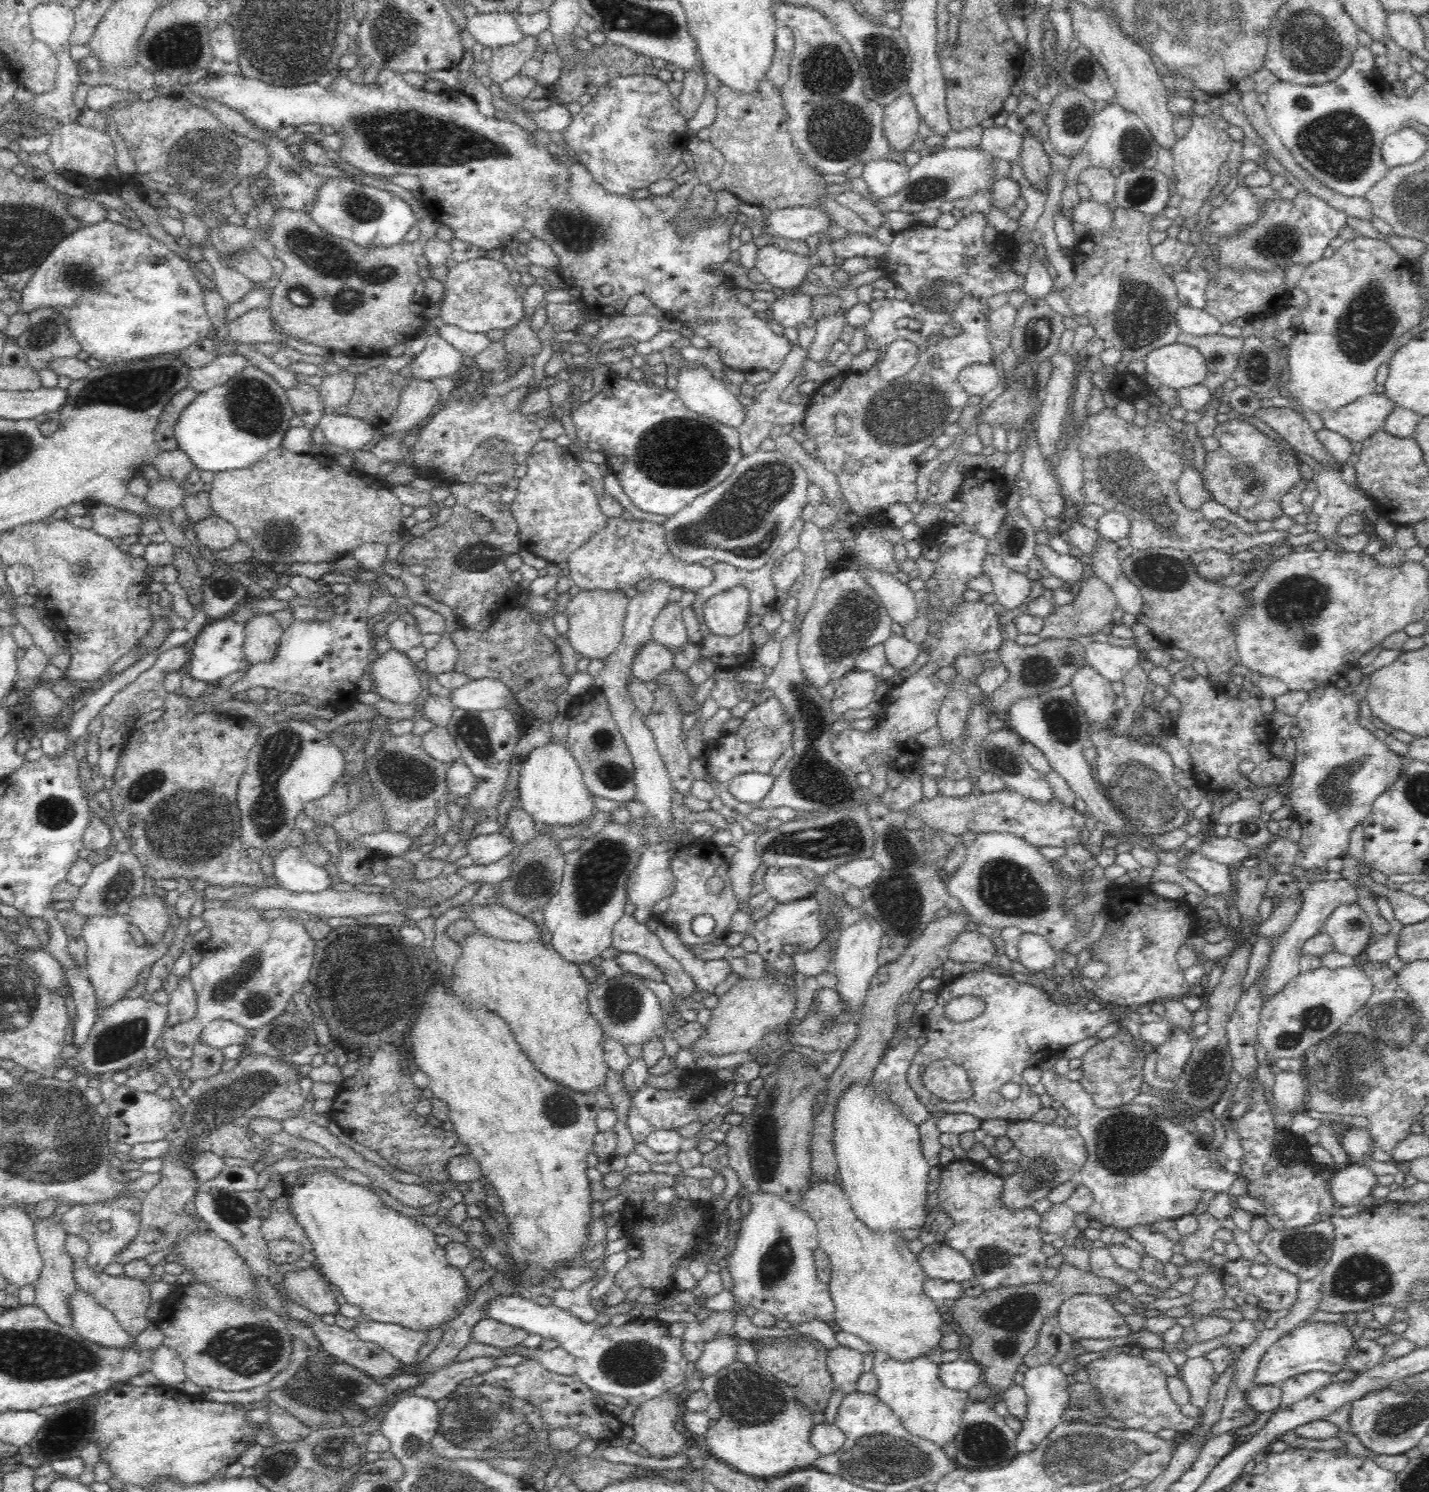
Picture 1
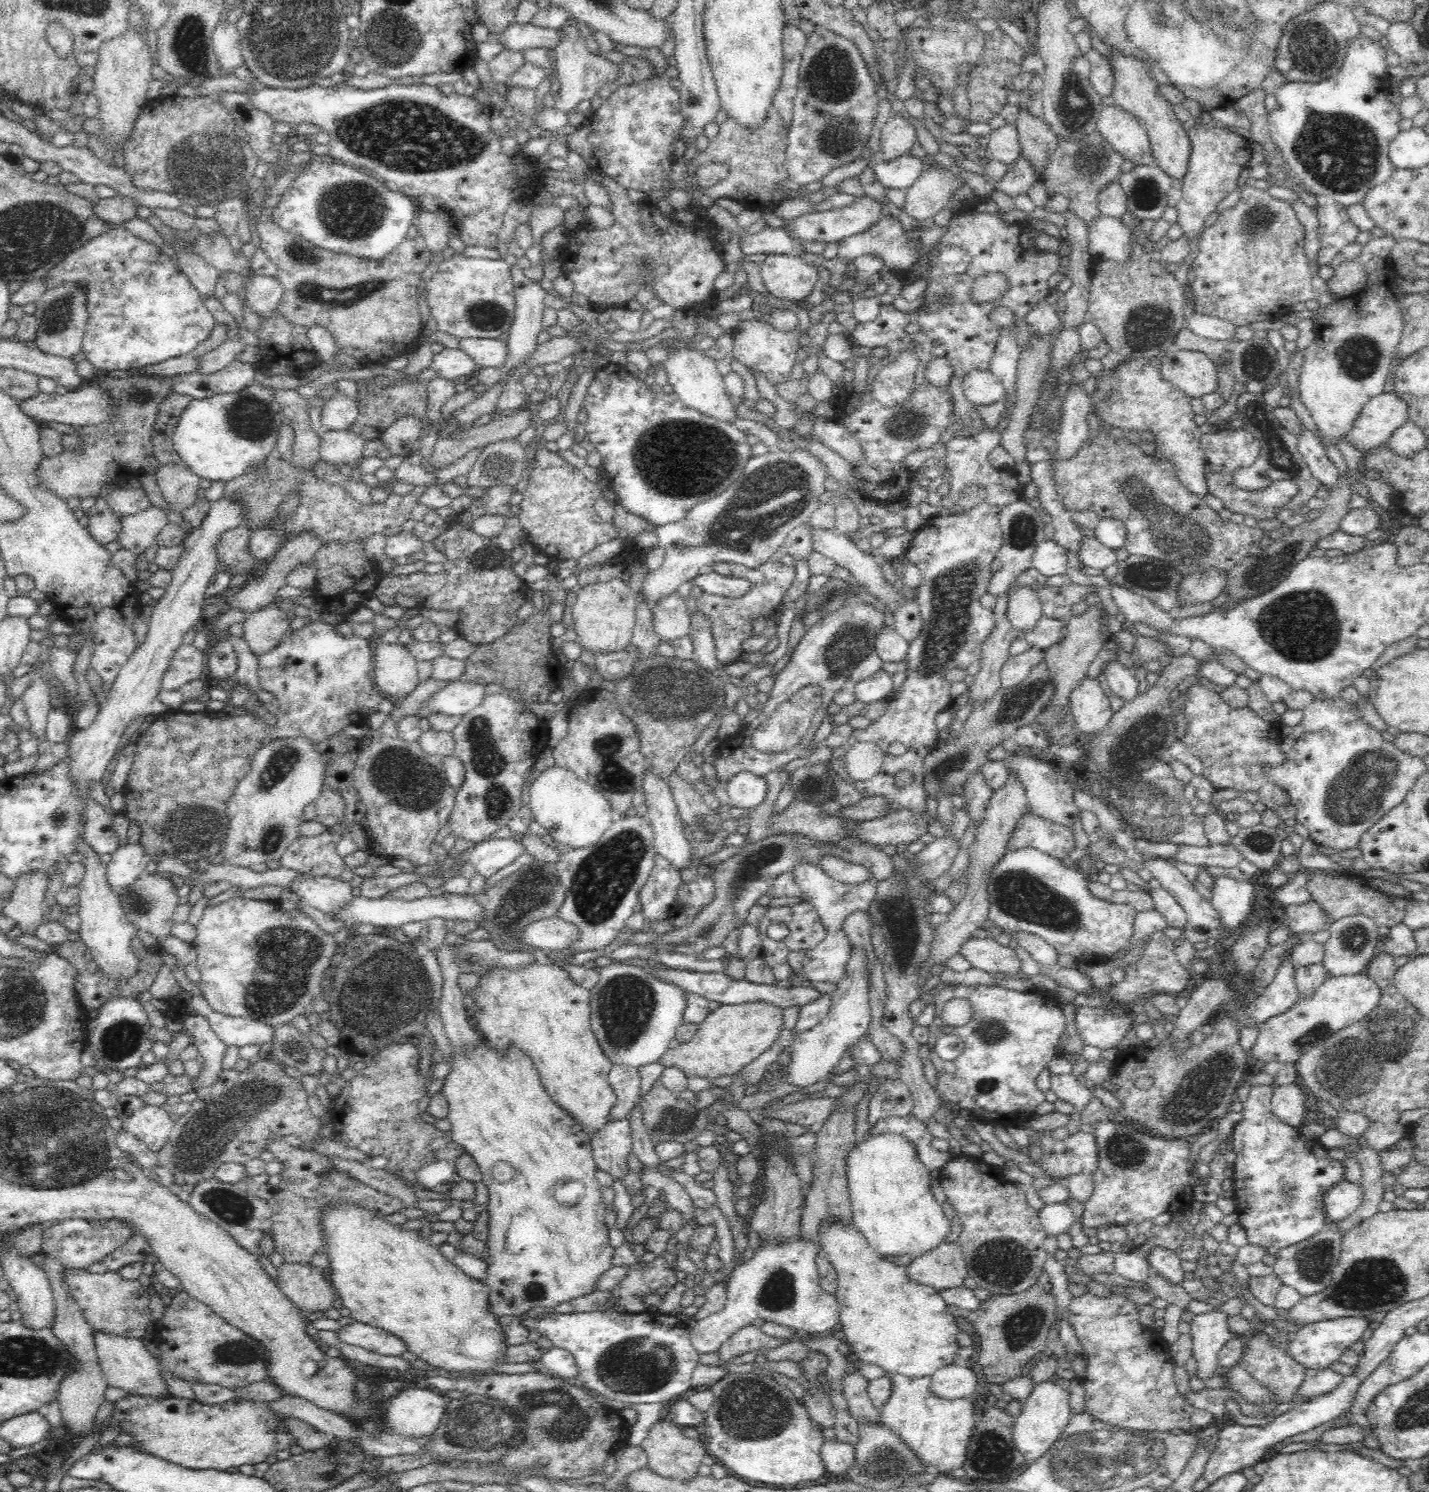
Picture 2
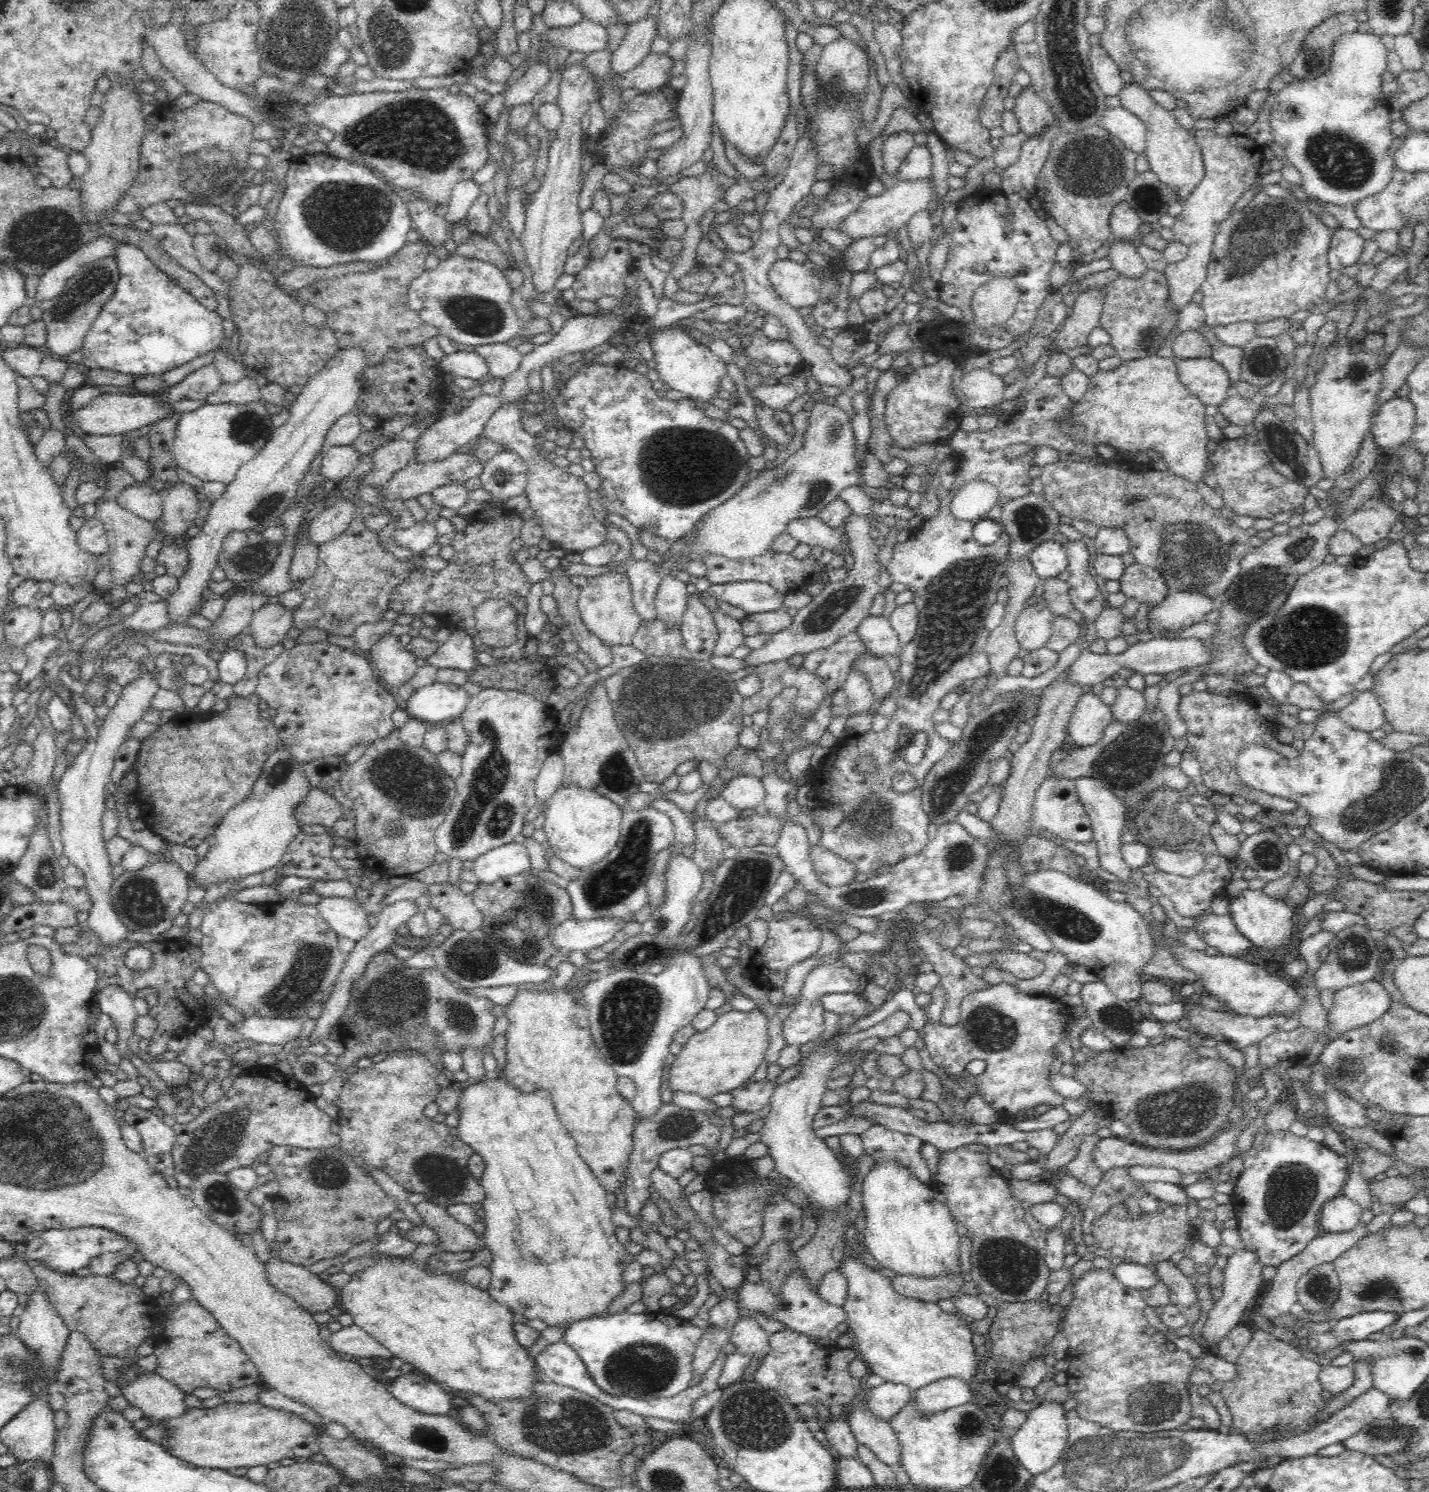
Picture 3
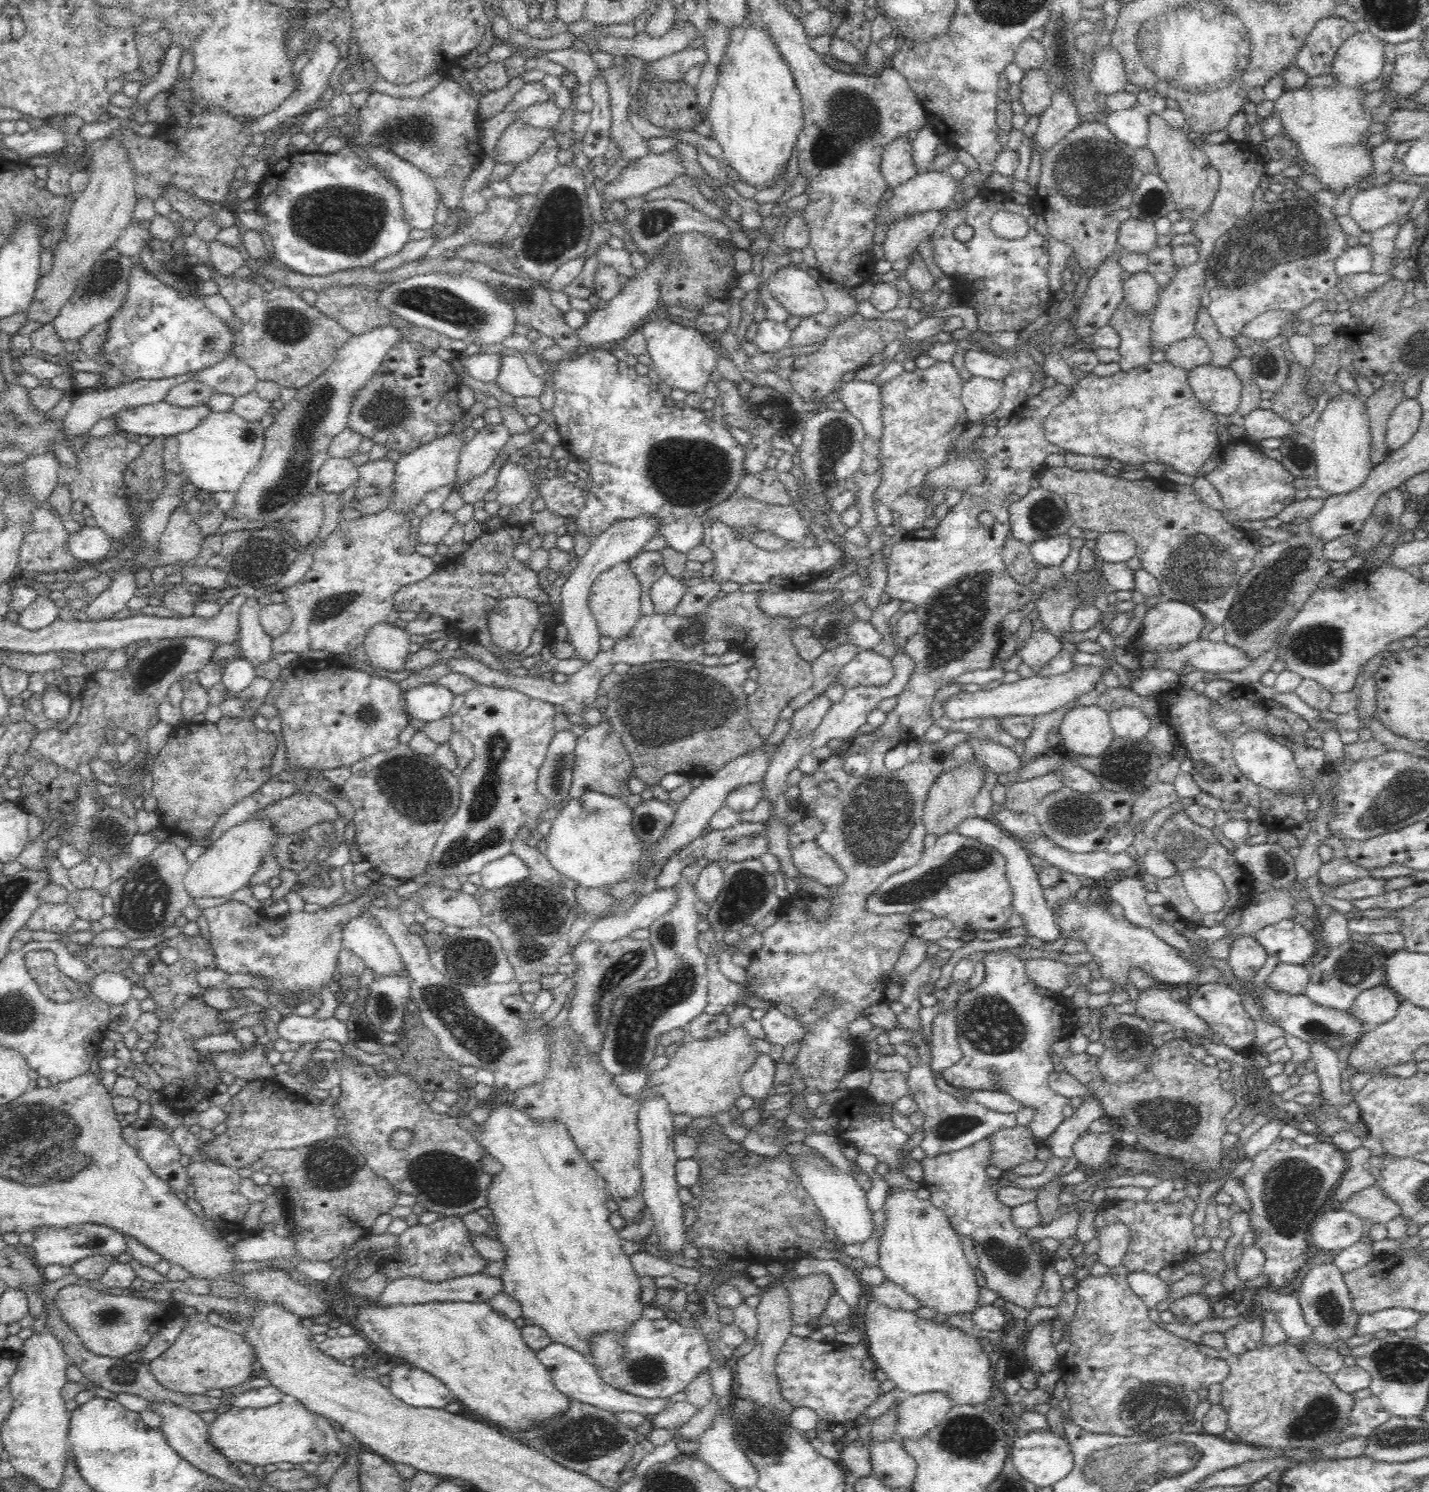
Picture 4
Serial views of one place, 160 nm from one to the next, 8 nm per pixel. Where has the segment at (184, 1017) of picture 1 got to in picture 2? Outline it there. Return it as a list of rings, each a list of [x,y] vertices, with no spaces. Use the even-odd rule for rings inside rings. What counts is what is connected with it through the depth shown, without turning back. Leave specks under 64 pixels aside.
[[[190,1016],[182,1020],[182,1024],[191,1034],[199,1054],[205,1060],[197,1079],[202,1086],[211,1087],[219,1081],[224,1055],[231,1049],[218,1038],[206,1018]]]

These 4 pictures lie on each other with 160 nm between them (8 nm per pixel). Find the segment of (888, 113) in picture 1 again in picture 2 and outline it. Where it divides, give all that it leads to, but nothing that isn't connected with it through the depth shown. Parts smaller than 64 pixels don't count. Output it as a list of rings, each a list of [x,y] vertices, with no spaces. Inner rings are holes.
[[[891,114],[881,130],[881,160],[890,162],[895,158],[910,153],[913,144],[916,144],[916,132],[910,122],[902,116]]]

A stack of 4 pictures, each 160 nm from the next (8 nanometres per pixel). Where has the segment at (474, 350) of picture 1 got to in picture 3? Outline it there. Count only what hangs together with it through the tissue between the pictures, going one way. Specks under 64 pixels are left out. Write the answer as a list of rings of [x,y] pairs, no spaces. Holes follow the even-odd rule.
[[[515,343],[477,346],[475,352],[485,358],[489,366],[489,377],[506,380],[520,366],[523,355],[516,349]]]

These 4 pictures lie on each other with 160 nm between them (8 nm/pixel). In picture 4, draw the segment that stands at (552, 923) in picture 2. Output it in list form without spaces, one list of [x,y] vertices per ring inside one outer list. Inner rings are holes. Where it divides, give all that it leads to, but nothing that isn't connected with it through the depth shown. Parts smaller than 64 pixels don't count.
[[[676,888],[657,889],[643,896],[626,912],[596,921],[592,929],[582,938],[588,941],[611,942],[629,935],[635,930],[649,929],[660,916],[672,912],[680,904],[680,893]]]

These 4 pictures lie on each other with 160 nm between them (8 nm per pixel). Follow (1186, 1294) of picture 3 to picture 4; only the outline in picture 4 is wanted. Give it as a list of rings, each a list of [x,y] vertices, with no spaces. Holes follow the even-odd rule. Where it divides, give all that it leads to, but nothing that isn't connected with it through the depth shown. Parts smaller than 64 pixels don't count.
[[[1203,1292],[1194,1293],[1173,1301],[1169,1311],[1174,1315],[1174,1322],[1194,1326],[1213,1316],[1213,1305]]]

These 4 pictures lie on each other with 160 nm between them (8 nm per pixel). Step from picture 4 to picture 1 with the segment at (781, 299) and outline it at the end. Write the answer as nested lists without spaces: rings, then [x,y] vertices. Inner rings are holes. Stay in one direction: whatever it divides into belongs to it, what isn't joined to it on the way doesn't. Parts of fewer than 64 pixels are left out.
[[[766,245],[757,249],[755,267],[764,275],[764,282],[774,289],[792,292],[804,282],[813,265],[807,256]]]

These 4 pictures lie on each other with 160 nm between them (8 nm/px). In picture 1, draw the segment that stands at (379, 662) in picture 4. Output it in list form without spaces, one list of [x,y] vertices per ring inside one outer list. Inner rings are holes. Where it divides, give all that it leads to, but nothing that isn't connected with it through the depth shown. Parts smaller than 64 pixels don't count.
[[[390,649],[384,654],[376,654],[369,672],[372,689],[390,702],[410,704],[422,690],[417,670],[407,653]]]

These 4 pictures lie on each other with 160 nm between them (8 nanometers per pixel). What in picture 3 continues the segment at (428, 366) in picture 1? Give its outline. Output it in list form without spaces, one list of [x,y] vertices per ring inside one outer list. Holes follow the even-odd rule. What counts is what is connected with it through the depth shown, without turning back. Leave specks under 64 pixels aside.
[[[460,351],[449,354],[439,362],[444,373],[450,373],[453,377],[471,378],[479,382],[490,378],[489,366],[485,358],[477,352]]]

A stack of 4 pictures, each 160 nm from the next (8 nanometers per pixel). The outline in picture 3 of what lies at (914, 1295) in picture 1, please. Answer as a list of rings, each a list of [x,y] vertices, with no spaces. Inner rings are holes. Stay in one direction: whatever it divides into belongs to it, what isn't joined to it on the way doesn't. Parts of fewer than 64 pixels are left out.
[[[858,1257],[842,1261],[839,1271],[844,1273],[848,1281],[848,1296],[843,1309],[847,1314],[847,1328],[850,1328],[852,1336],[856,1338],[853,1347],[872,1374],[887,1382],[902,1384],[912,1392],[944,1378],[958,1378],[968,1385],[975,1380],[979,1373],[980,1357],[975,1354],[973,1333],[955,1314],[942,1311],[937,1303],[932,1301],[916,1301],[898,1295],[892,1289],[888,1277],[874,1273],[874,1269],[867,1268]]]

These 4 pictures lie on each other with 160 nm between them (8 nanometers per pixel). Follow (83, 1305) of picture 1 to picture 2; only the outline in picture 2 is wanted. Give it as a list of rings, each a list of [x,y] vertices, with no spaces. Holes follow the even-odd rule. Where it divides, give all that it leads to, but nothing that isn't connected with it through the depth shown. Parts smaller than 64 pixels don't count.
[[[94,1333],[97,1358],[109,1387],[120,1388],[133,1396],[148,1398],[154,1401],[164,1401],[172,1398],[170,1387],[162,1377],[162,1368],[156,1358],[150,1355],[143,1340],[129,1340],[126,1337],[114,1337],[108,1333]]]

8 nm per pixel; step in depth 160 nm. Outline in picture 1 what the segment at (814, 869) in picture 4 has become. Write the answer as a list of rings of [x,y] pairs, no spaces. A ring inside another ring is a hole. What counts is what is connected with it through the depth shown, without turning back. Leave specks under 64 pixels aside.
[[[866,858],[866,860],[852,860],[846,864],[840,864],[831,873],[834,873],[842,884],[846,884],[848,889],[862,890],[878,881],[882,875],[882,868],[874,858]]]

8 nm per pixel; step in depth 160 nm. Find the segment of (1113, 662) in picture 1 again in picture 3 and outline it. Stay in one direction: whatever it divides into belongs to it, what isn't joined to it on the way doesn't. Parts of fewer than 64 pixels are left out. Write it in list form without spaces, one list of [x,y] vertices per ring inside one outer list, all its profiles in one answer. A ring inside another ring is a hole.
[[[1124,686],[1118,688],[1118,696],[1111,706],[1112,720],[1118,723],[1138,723],[1145,713],[1145,699],[1143,692]]]

